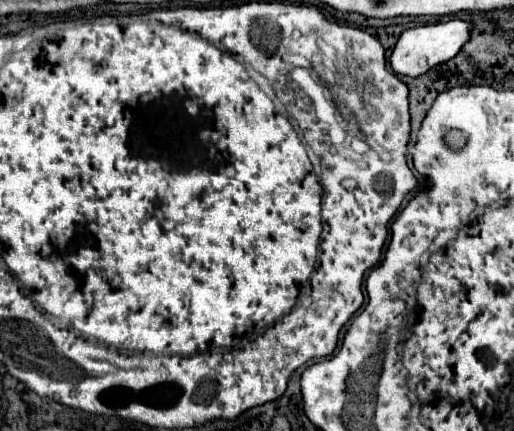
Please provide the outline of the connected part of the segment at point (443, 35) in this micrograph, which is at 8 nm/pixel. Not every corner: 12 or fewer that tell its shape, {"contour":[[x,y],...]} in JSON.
{"contour":[[448,20],[402,32],[390,56],[416,78],[454,58],[472,22]]}

